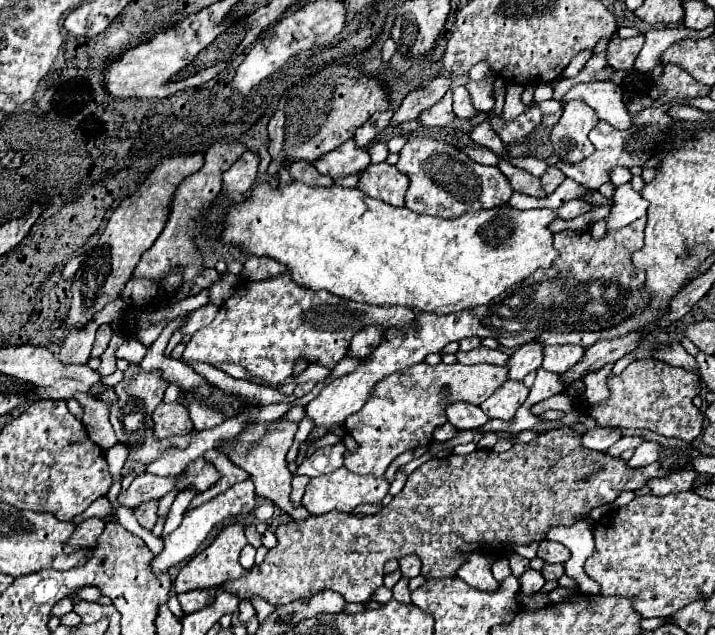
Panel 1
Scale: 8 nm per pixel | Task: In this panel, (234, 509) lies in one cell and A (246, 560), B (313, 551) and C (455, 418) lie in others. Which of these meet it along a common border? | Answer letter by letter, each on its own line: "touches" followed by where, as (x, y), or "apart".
A: apart
B: apart
C: apart

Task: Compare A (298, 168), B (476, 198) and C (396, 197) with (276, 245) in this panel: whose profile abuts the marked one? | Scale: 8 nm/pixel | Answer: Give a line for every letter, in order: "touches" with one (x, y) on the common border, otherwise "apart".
A: touches (313, 186)
B: touches (452, 217)
C: touches (379, 199)

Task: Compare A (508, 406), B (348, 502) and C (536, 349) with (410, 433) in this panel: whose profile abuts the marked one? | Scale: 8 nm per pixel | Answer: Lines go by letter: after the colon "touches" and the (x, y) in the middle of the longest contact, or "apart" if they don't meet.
A: touches (494, 391)
B: touches (362, 474)
C: touches (507, 371)

